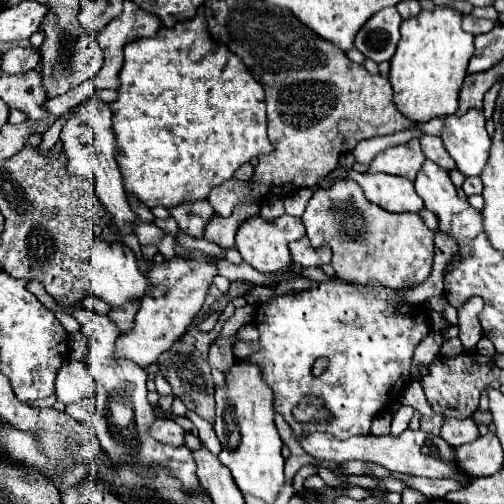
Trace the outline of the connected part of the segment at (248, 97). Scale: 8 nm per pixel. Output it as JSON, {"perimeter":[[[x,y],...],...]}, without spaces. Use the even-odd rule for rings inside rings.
{"perimeter":[[[198,9],[198,15],[194,19],[188,19],[184,23],[176,23],[170,29],[160,29],[154,37],[142,37],[136,39],[132,43],[128,43],[124,47],[124,67],[120,69],[120,87],[116,89],[118,99],[108,103],[108,107],[112,109],[112,125],[114,125],[114,133],[116,133],[116,143],[118,143],[118,165],[120,171],[124,175],[124,187],[126,193],[130,193],[138,203],[146,205],[146,207],[176,207],[180,203],[192,203],[198,199],[206,199],[206,195],[210,193],[210,189],[214,189],[216,185],[222,185],[224,181],[228,181],[234,171],[242,165],[248,163],[252,157],[258,157],[260,153],[270,153],[272,145],[266,137],[266,103],[264,103],[264,89],[262,85],[250,75],[250,71],[246,69],[246,65],[242,63],[242,59],[238,59],[232,51],[228,51],[222,45],[214,45],[214,41],[210,39],[208,31],[206,31],[206,19],[204,19],[204,11]]]}

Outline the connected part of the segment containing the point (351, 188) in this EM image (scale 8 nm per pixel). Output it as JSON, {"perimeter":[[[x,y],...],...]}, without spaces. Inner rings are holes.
{"perimeter":[[[338,179],[330,189],[316,189],[308,207],[302,215],[302,223],[306,227],[306,235],[312,247],[322,247],[324,243],[332,249],[332,267],[338,279],[356,285],[370,285],[380,283],[388,289],[400,289],[404,285],[420,285],[428,279],[432,271],[434,259],[434,233],[424,225],[420,215],[416,213],[390,213],[376,203],[370,203],[358,183],[352,179]]]}

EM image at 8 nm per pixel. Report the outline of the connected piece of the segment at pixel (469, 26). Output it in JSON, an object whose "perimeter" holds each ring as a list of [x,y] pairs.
{"perimeter":[[[466,15],[466,17],[462,19],[462,27],[464,27],[468,33],[472,33],[472,35],[480,35],[480,33],[492,31],[492,27],[496,27],[496,21],[492,21],[492,19],[476,19],[476,17],[472,17],[472,15]]]}

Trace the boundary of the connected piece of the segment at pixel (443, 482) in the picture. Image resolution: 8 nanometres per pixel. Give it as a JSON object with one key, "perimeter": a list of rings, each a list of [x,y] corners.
{"perimeter":[[[408,477],[404,485],[424,493],[428,499],[442,499],[448,491],[456,491],[462,487],[454,479],[426,479],[426,477]]]}

